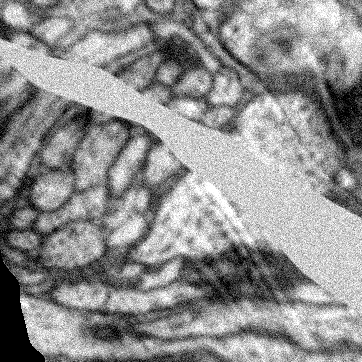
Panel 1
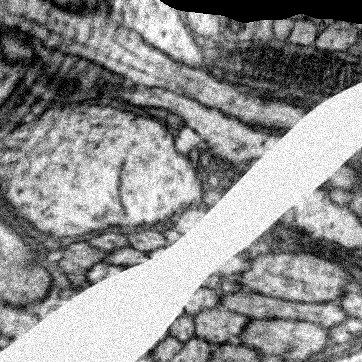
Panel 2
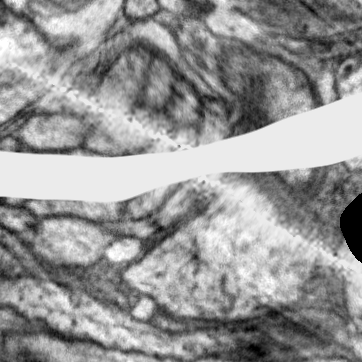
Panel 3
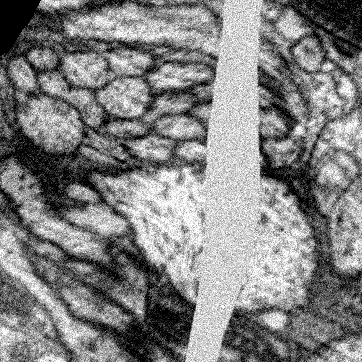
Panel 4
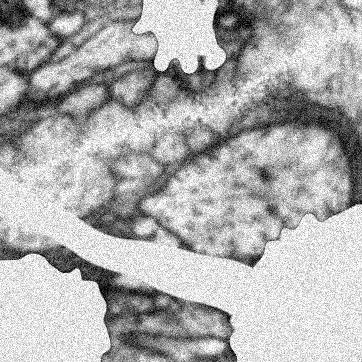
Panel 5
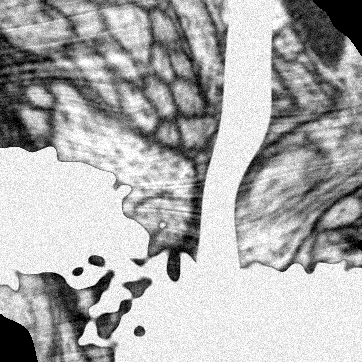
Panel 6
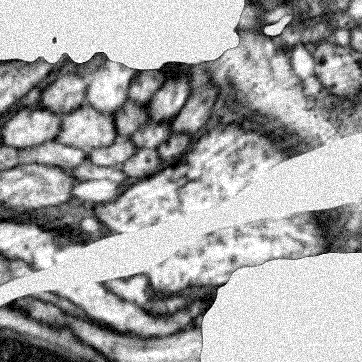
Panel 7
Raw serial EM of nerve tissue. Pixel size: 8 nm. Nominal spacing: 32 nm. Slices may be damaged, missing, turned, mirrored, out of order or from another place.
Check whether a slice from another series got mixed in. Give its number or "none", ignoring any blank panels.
none

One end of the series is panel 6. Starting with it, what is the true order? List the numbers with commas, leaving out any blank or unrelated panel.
6, 5, 4, 1, 7, 2, 3

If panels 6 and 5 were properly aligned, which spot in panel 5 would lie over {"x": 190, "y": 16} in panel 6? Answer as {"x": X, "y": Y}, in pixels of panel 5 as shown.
{"x": 136, "y": 42}

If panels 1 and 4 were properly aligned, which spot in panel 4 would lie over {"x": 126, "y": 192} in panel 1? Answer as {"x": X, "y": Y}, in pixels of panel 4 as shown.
{"x": 119, "y": 139}

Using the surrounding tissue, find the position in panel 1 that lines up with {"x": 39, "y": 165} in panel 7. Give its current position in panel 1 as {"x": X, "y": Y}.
{"x": 80, "y": 223}

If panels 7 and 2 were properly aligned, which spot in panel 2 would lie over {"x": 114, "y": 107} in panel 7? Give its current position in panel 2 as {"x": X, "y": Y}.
{"x": 196, "y": 340}

